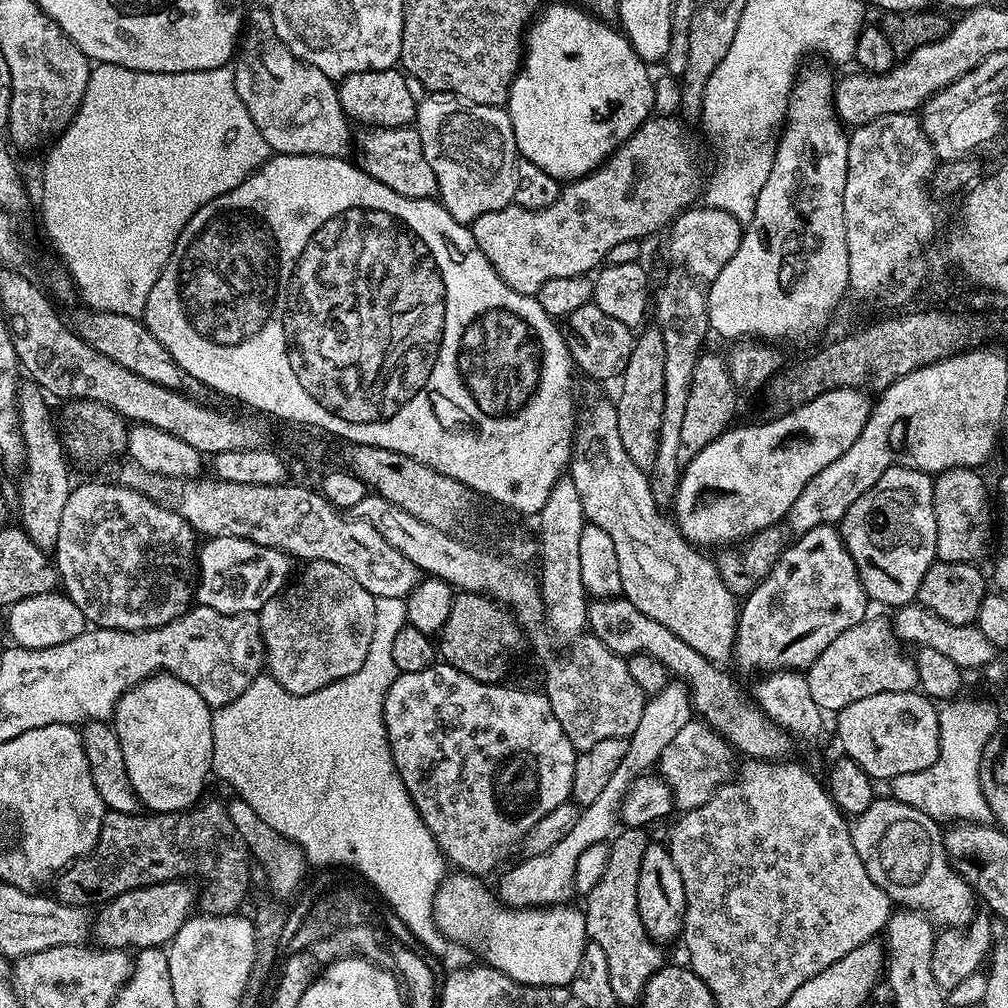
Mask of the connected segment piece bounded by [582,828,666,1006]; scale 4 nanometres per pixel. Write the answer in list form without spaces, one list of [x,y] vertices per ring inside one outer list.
[[[624,828],[611,837],[608,844],[606,874],[602,874],[594,890],[587,892],[585,900],[588,901],[582,904],[588,939],[591,943],[602,946],[602,950],[606,953],[606,963],[610,969],[610,990],[614,990],[614,998],[620,1006],[623,1004],[639,1005],[646,982],[650,982],[652,975],[666,963],[665,949],[652,940],[650,934],[646,934],[646,926],[642,926],[642,918],[638,918],[638,874],[642,870],[642,854],[646,854],[650,843],[648,834],[642,828]]]

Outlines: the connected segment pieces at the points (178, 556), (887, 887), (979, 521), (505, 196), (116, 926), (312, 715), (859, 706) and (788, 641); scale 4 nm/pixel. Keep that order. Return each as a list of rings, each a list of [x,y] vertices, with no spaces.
[[[119,482],[113,484],[80,484],[73,487],[70,498],[66,498],[66,506],[62,510],[62,522],[58,526],[58,542],[54,549],[54,563],[58,573],[62,592],[73,600],[75,606],[82,610],[87,623],[97,628],[113,628],[127,632],[141,632],[158,626],[166,626],[184,615],[194,604],[194,573],[198,568],[198,533],[193,530],[174,510],[154,503],[141,492],[125,488]]]
[[[876,798],[861,816],[851,821],[850,827],[854,850],[858,850],[866,874],[897,905],[923,912],[933,925],[944,928],[965,928],[977,915],[978,897],[952,869],[944,848],[944,832],[935,818],[896,799]]]
[[[951,468],[933,479],[937,560],[976,564],[987,554],[988,539],[994,536],[994,508],[990,503],[989,485],[988,488],[984,485],[980,474],[970,468]]]
[[[433,92],[425,95],[417,103],[416,119],[414,126],[420,135],[422,142],[422,154],[426,154],[426,162],[430,162],[430,170],[434,170],[434,178],[438,180],[438,200],[443,204],[444,208],[452,215],[459,224],[471,225],[473,220],[477,220],[482,214],[490,214],[490,210],[502,210],[506,205],[514,201],[514,186],[516,185],[516,161],[518,153],[516,151],[516,143],[514,142],[514,126],[508,117],[507,107],[501,106],[482,106],[475,104],[469,100],[462,100],[459,96],[451,96],[449,92]]]
[[[167,880],[145,888],[126,890],[120,896],[115,896],[95,913],[90,929],[91,939],[101,948],[164,948],[172,943],[178,930],[197,907],[198,892],[190,885],[188,880]]]
[[[376,598],[374,610],[376,611],[374,614],[374,635],[372,635],[370,641],[370,651],[366,653],[366,662],[362,662],[358,674],[350,674],[322,690],[314,690],[314,694],[306,694],[305,696],[290,694],[274,677],[261,674],[257,676],[254,682],[250,682],[250,686],[246,686],[246,690],[242,694],[238,694],[238,698],[234,698],[234,702],[215,709],[212,713],[212,729],[214,730],[212,772],[215,775],[220,775],[236,791],[233,793],[239,799],[245,800],[250,806],[250,810],[254,810],[254,814],[258,814],[258,818],[262,818],[262,822],[266,822],[266,826],[270,826],[276,832],[287,837],[288,840],[295,841],[303,850],[309,865],[353,864],[372,883],[373,890],[392,907],[393,914],[408,927],[409,934],[426,951],[433,952],[436,956],[444,956],[447,954],[448,948],[450,949],[450,941],[441,934],[434,922],[434,898],[436,897],[438,886],[446,875],[446,869],[444,869],[446,857],[441,852],[438,842],[434,842],[426,822],[422,822],[422,818],[418,814],[418,810],[414,806],[414,802],[410,798],[402,778],[396,773],[394,758],[390,754],[388,735],[384,725],[384,699],[398,675],[390,649],[394,647],[394,638],[397,637],[398,630],[402,630],[405,624],[408,623],[406,599]]]
[[[919,691],[883,692],[858,698],[835,713],[836,736],[843,755],[848,756],[873,781],[891,782],[902,774],[926,770],[939,758],[939,711],[929,697]]]
[[[823,524],[822,526],[814,526],[814,530],[810,530],[809,532],[799,533],[795,539],[796,541],[793,544],[791,541],[781,551],[780,556],[776,560],[776,564],[770,570],[770,574],[766,574],[764,581],[752,593],[743,597],[742,603],[739,605],[739,621],[737,624],[734,660],[744,668],[761,668],[760,672],[764,674],[777,669],[807,670],[818,658],[818,654],[822,654],[822,650],[826,650],[826,646],[830,646],[830,642],[834,642],[834,638],[838,638],[838,634],[850,630],[850,626],[858,626],[869,615],[868,607],[870,607],[870,601],[868,595],[864,593],[860,575],[854,566],[854,558],[850,558],[850,552],[846,550],[844,539],[840,537],[839,531],[831,524]]]

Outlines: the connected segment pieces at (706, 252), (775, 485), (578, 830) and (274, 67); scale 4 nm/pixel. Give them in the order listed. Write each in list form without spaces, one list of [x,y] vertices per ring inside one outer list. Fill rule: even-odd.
[[[693,206],[673,220],[667,229],[668,256],[676,264],[684,264],[683,271],[700,282],[711,282],[722,274],[722,266],[734,258],[742,235],[741,221],[722,210],[707,206]]]
[[[853,388],[830,390],[826,394],[818,394],[818,398],[806,402],[802,406],[793,408],[791,412],[779,416],[777,420],[768,420],[763,422],[764,424],[748,424],[745,428],[739,428],[739,426],[729,428],[727,432],[718,438],[714,438],[714,442],[707,444],[691,462],[683,465],[680,484],[677,486],[674,501],[674,509],[676,508],[675,525],[685,539],[700,550],[709,550],[708,548],[716,550],[721,546],[736,546],[751,537],[757,536],[763,528],[779,525],[787,517],[790,506],[794,506],[794,502],[798,502],[798,494],[802,494],[802,490],[808,485],[810,478],[814,478],[814,474],[826,470],[826,466],[830,466],[830,462],[834,462],[834,458],[842,458],[842,454],[846,454],[846,450],[850,450],[850,446],[854,446],[854,442],[858,442],[858,438],[862,434],[862,426],[866,426],[866,422],[872,413],[872,405],[873,401],[867,392],[859,392]]]
[[[675,678],[669,679],[666,687],[647,699],[638,726],[634,726],[631,736],[627,737],[626,755],[622,762],[618,762],[618,770],[614,770],[602,794],[598,794],[598,802],[587,804],[578,822],[574,822],[570,834],[566,834],[562,842],[554,842],[546,854],[525,855],[521,864],[501,874],[500,892],[498,888],[500,903],[509,908],[547,908],[571,901],[576,883],[576,867],[578,858],[582,858],[582,850],[605,843],[617,831],[620,803],[626,798],[630,786],[639,776],[651,773],[657,767],[662,750],[666,750],[666,746],[674,742],[678,730],[682,730],[682,726],[693,719],[692,693],[687,683]]]
[[[257,6],[247,13],[232,69],[235,92],[273,153],[338,158],[349,155],[352,124],[342,110],[335,81],[293,54],[278,38],[266,8]]]

